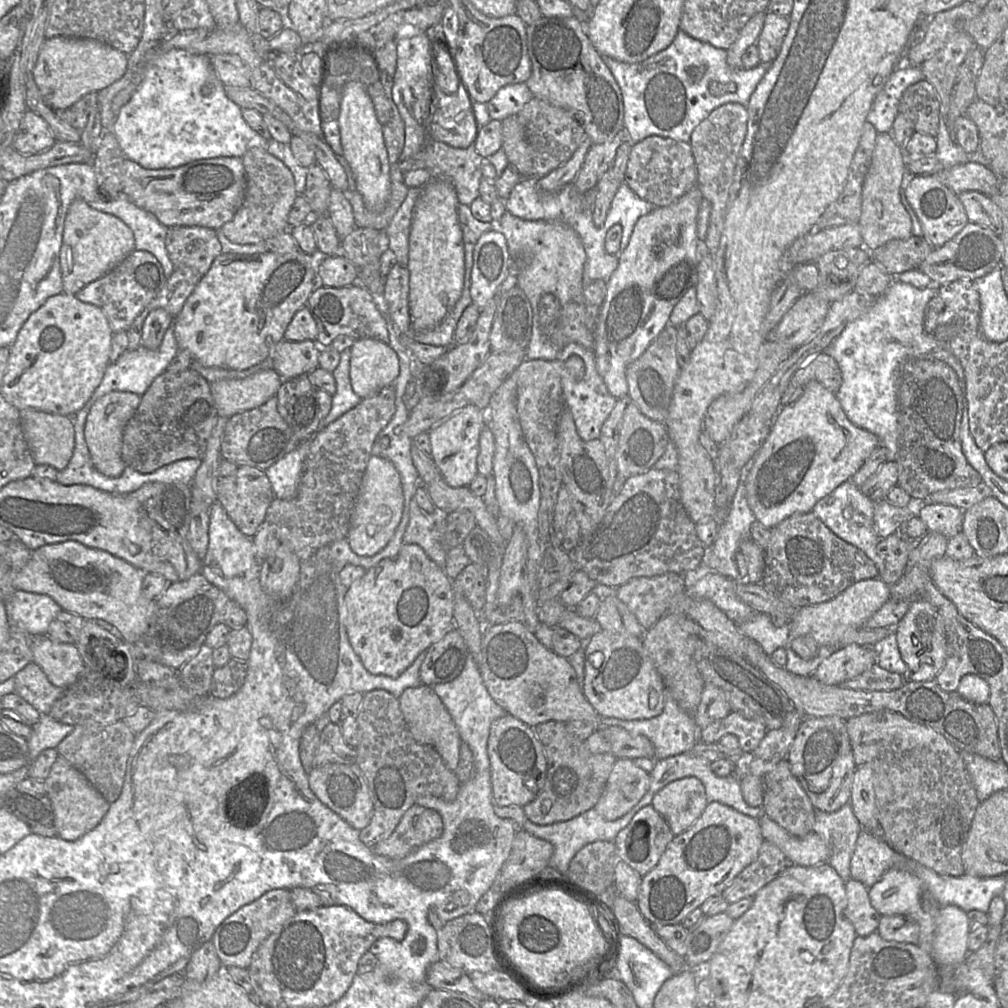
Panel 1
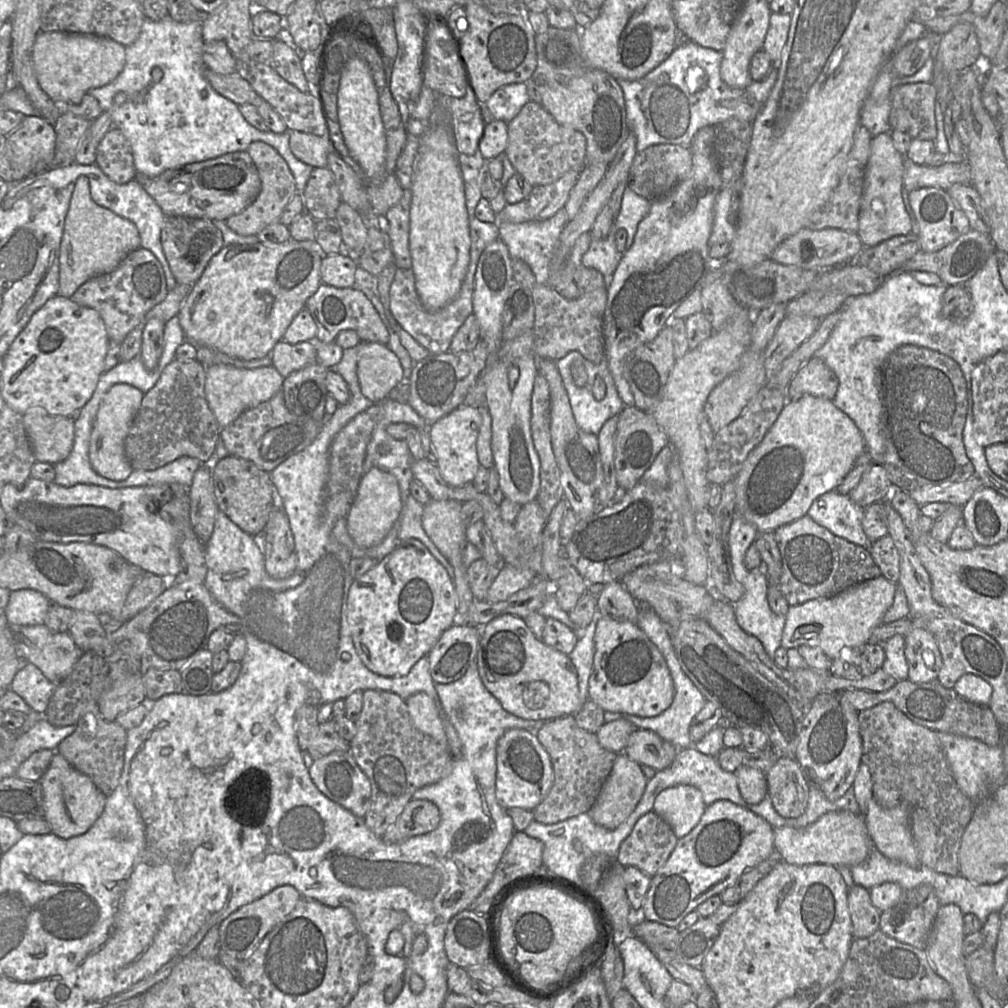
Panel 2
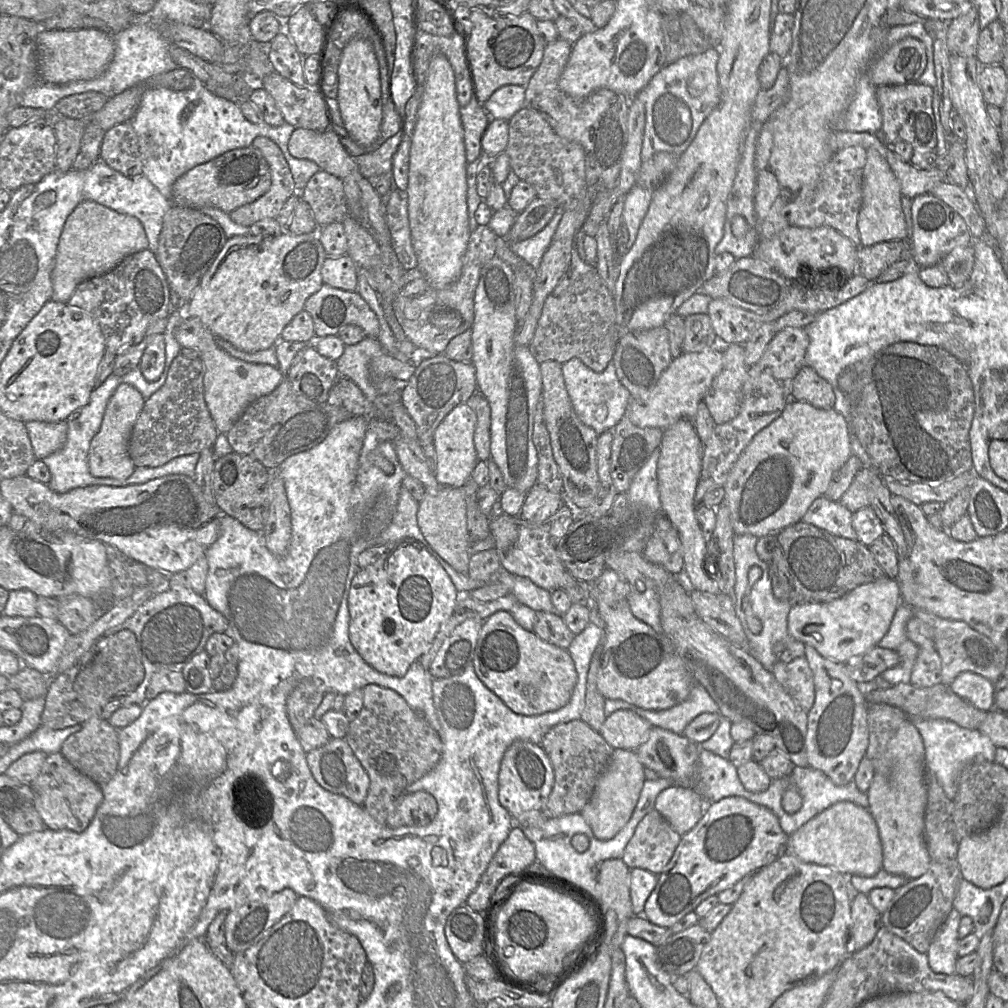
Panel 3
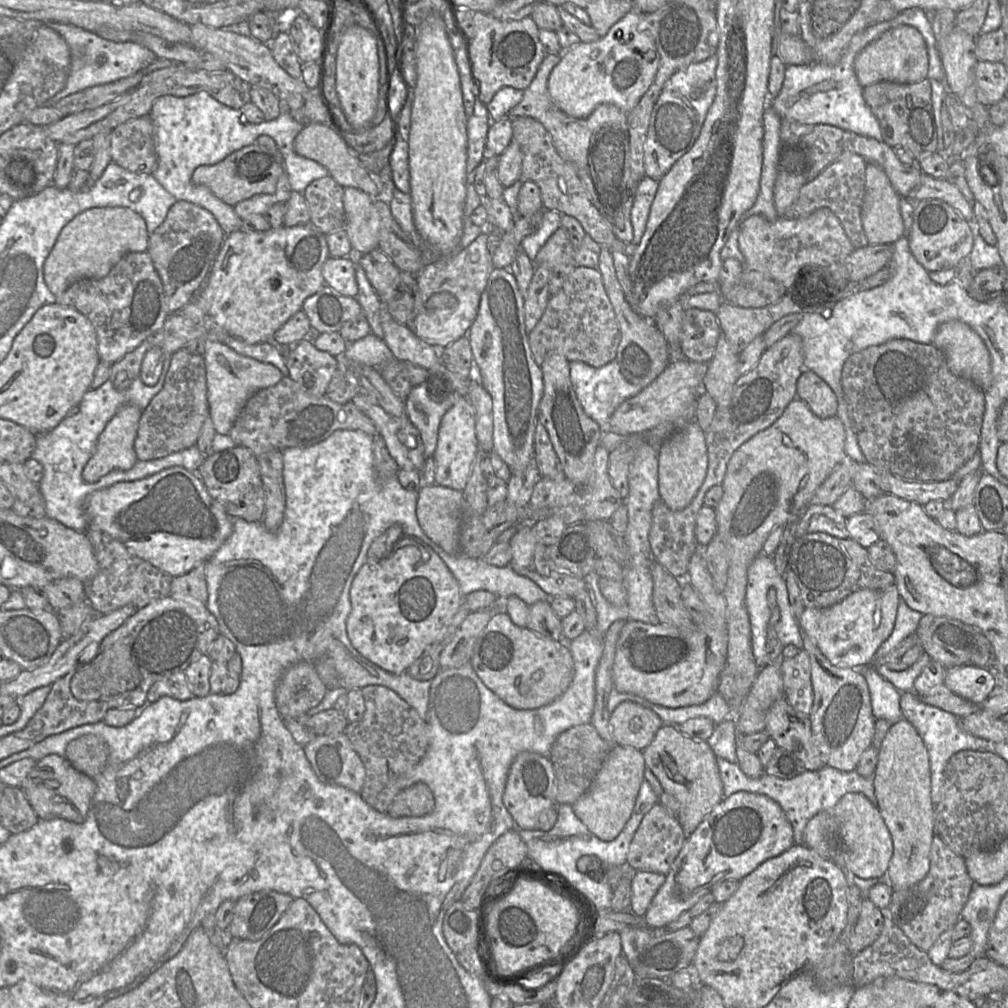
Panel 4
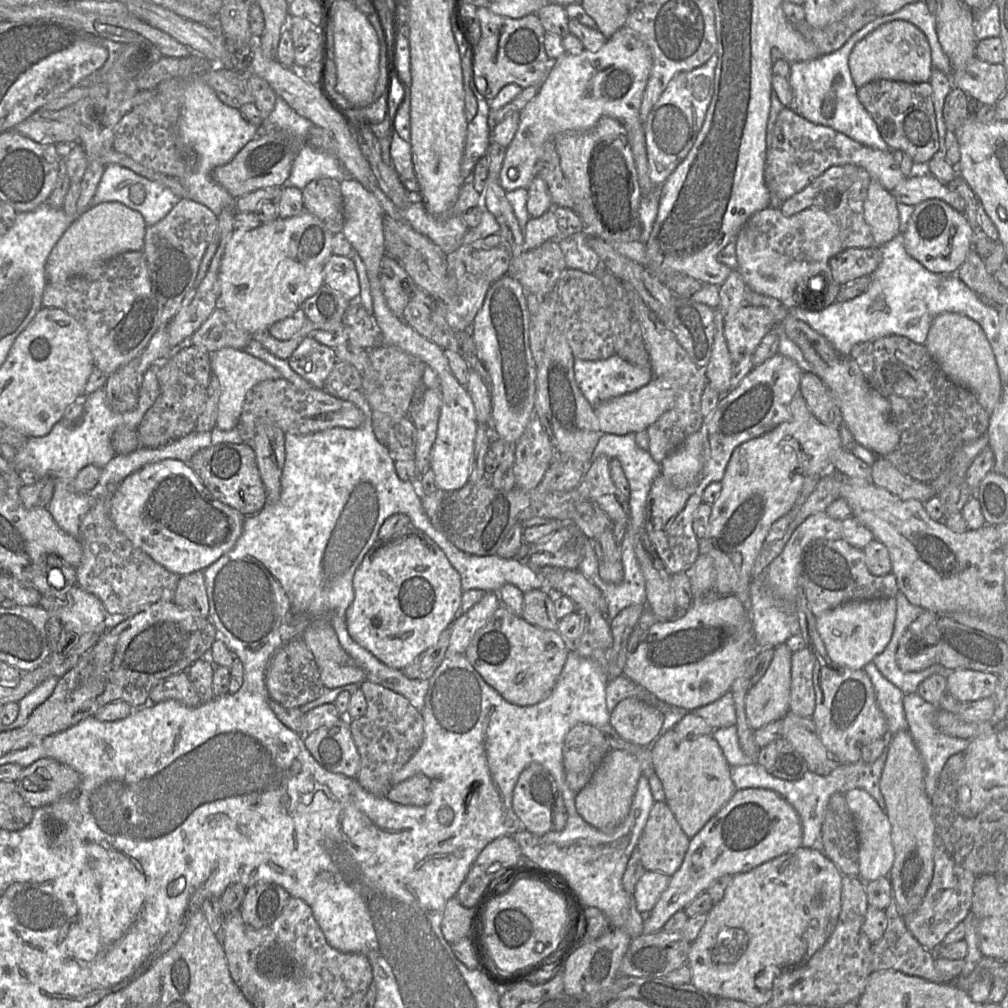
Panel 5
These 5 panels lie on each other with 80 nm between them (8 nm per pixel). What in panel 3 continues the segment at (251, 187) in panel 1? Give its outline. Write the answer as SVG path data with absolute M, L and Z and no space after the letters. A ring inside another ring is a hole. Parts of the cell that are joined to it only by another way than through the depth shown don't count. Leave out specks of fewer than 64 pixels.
M266 137L255 138L251 146L258 149L267 161L271 185L269 190L257 200L229 214L235 223L244 227L249 227L265 218L275 218L287 199L295 194L290 168L279 147Z

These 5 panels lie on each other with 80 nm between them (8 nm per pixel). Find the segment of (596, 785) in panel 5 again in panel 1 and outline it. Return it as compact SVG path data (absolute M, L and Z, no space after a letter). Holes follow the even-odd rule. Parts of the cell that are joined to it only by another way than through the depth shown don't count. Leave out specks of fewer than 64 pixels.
M628 758L617 759L594 809L607 821L615 821L644 797L649 786L649 773Z

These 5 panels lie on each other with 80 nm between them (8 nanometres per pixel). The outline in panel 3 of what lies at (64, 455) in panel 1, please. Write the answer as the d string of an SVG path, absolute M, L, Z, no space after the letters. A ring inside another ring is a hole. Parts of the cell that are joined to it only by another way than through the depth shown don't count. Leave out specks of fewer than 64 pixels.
M30 421L25 425L37 460L43 460L64 447L68 421L57 423Z

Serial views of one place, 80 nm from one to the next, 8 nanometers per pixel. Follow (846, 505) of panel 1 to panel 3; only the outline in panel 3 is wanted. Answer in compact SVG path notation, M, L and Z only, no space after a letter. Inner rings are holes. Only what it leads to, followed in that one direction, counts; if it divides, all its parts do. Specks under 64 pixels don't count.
M822 496L813 501L801 521L843 538L857 540L852 526L853 514L839 501Z

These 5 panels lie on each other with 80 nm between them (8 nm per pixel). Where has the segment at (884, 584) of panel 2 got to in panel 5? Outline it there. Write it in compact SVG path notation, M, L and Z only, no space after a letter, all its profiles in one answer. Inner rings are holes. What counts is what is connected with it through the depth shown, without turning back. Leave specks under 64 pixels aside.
M895 597L850 601L816 617L816 628L834 663L851 669L863 669L887 646L895 618Z

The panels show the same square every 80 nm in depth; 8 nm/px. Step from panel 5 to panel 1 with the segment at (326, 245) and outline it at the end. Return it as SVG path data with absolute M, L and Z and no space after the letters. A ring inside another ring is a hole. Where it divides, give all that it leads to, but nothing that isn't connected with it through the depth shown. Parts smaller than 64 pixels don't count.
M301 250L289 254L271 251L255 254L220 253L173 320L179 349L187 350L192 361L196 360L204 367L231 370L245 370L271 358L276 345L284 340L284 332L293 316L307 305L310 294L317 286L316 261L328 256L319 250L311 255Z

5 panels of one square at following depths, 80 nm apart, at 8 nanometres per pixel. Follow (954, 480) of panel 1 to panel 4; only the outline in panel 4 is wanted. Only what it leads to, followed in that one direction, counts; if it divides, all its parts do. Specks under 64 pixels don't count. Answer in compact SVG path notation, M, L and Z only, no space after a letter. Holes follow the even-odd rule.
M892 339L883 344L870 346L852 354L845 362L841 373L841 388L848 403L848 415L856 432L861 451L867 463L878 472L888 472L908 482L940 482L951 479L956 471L978 451L981 427L985 412L983 391L971 380L953 374L945 355L933 344L922 344L908 339Z

